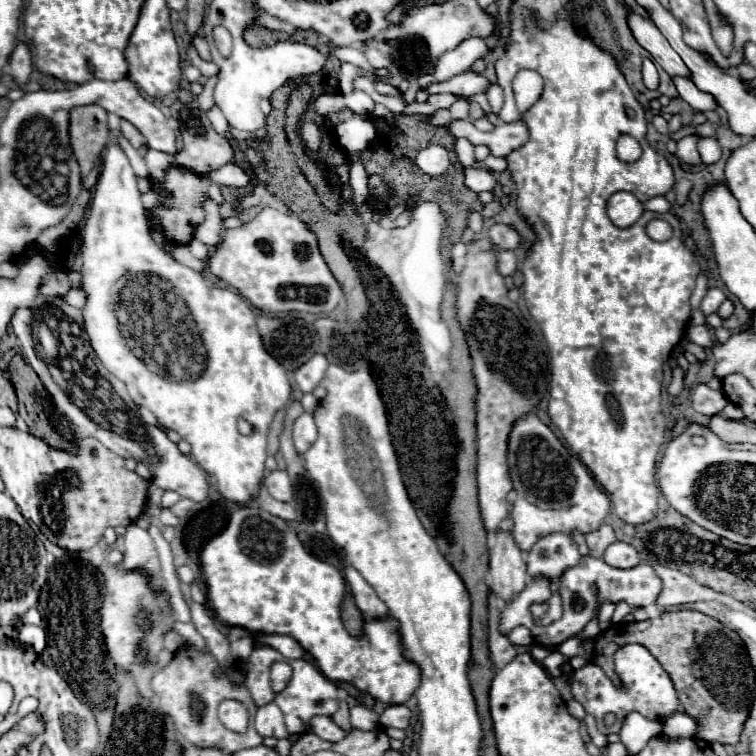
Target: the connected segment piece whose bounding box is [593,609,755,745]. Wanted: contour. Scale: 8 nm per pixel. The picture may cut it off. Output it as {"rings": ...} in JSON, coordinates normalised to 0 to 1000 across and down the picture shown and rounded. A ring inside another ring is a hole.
{"rings":[[[909,806],[877,811],[874,816],[851,824],[808,827],[803,835],[787,843],[784,874],[792,877],[811,901],[816,901],[813,893],[808,893],[811,864],[832,851],[856,856],[885,890],[893,911],[898,914],[903,940],[914,943],[914,948],[925,954],[922,978],[935,983],[951,980],[956,985],[970,985],[978,980],[980,964],[999,925],[999,890],[993,888],[988,858],[972,835],[962,832],[938,813]]]}

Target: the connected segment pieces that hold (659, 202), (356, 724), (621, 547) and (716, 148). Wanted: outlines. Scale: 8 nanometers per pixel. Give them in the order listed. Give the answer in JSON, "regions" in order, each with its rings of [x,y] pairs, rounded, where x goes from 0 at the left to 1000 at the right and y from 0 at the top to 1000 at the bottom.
{"regions":[[[[864,261],[864,263],[858,263],[853,269],[853,274],[858,279],[869,279],[869,282],[882,282],[888,276],[888,271],[885,271],[885,266],[880,261]]],[[[470,933],[464,938],[464,962],[478,964],[478,967],[499,964],[501,962],[501,946],[483,933]]],[[[816,716],[816,718],[803,724],[803,729],[798,734],[798,742],[806,745],[808,750],[832,753],[832,750],[840,750],[840,747],[848,745],[848,734],[843,731],[843,726],[837,721]]],[[[930,181],[925,187],[925,205],[927,205],[927,213],[933,218],[938,216],[946,216],[954,210],[954,192],[948,184],[938,184],[938,181]]]]}

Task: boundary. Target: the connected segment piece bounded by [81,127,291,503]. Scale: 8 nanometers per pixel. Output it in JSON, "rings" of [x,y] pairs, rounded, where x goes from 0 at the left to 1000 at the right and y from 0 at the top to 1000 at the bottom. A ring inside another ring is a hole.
{"rings":[[[147,168],[144,189],[134,208],[131,242],[110,303],[107,382],[115,390],[110,406],[112,438],[126,470],[144,493],[168,509],[176,533],[194,538],[210,560],[234,570],[242,583],[253,586],[253,604],[287,634],[287,647],[298,660],[327,665],[337,657],[351,626],[356,562],[364,546],[380,538],[385,528],[380,491],[348,462],[337,414],[316,388],[276,377],[266,361],[234,348],[202,321],[197,298],[187,284],[181,234],[171,213],[165,213],[157,181],[160,173]],[[316,554],[332,560],[332,575],[316,573]]]}

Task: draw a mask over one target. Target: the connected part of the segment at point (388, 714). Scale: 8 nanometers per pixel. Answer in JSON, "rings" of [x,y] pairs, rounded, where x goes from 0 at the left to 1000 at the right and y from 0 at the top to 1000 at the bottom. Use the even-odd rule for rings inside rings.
{"rings":[[[520,933],[512,935],[504,946],[504,959],[509,962],[528,962],[528,964],[538,964],[544,951],[544,940],[536,933]]]}

